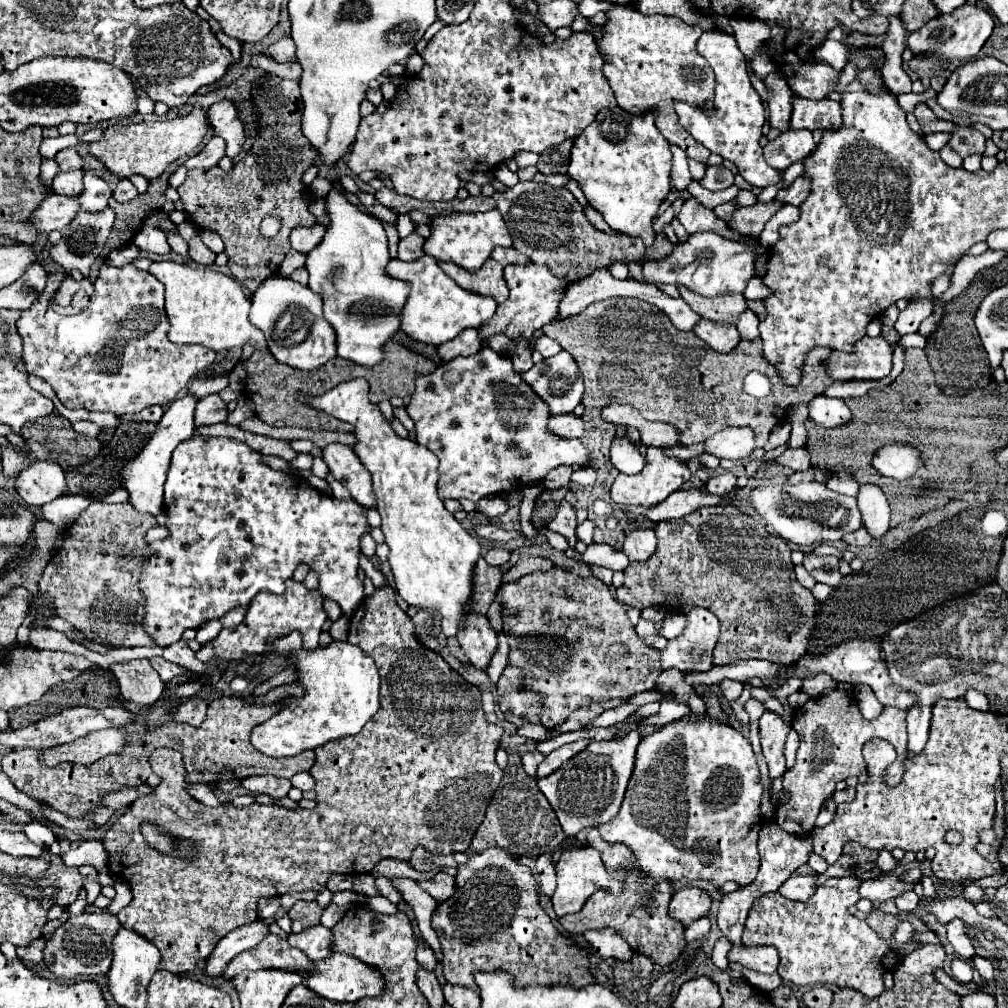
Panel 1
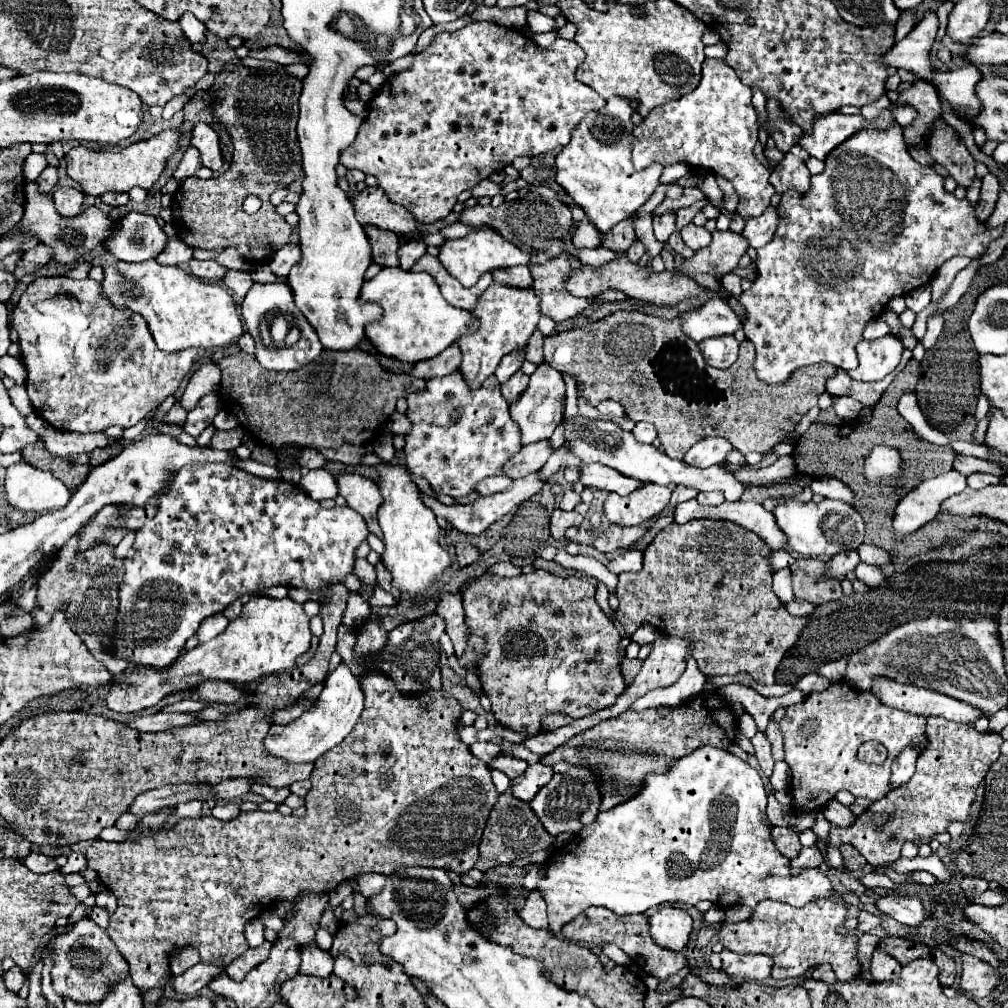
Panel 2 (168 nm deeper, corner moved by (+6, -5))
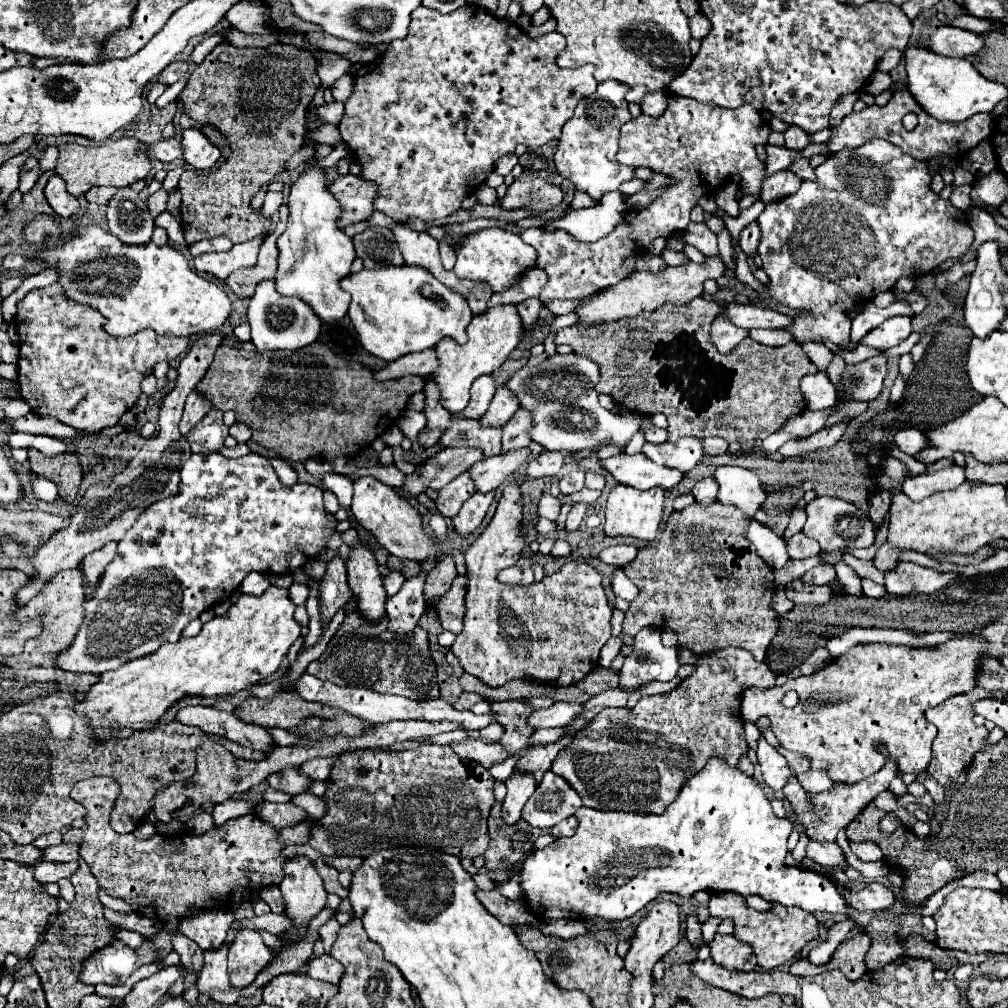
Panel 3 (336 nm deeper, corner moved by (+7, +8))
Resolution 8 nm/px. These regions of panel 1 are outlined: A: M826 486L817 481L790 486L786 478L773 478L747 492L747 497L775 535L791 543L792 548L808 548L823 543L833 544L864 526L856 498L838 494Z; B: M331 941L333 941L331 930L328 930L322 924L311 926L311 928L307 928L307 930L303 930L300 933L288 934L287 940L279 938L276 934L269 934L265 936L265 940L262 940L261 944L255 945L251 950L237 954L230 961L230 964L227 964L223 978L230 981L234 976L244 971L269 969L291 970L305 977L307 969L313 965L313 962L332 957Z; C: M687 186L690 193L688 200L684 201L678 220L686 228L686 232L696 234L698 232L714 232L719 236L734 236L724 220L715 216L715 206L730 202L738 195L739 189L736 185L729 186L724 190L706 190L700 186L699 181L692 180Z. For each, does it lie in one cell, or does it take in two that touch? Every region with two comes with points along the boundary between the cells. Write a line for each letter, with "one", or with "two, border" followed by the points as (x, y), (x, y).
A: one
B: two, border (287, 940), (291, 946), (297, 947), (312, 963)
C: two, border (691, 197), (702, 204), (712, 210)

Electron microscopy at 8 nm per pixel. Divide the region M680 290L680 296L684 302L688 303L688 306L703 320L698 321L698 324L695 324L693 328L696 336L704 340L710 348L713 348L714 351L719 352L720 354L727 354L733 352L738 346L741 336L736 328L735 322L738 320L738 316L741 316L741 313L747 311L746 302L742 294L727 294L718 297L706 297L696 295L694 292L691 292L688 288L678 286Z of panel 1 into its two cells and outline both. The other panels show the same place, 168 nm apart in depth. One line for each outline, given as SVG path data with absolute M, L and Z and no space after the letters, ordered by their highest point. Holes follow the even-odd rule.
M678 286L680 296L684 302L703 320L735 324L738 316L747 311L746 302L742 294L727 294L718 297L696 295L688 288Z
M700 320L698 324L695 324L693 331L710 348L720 354L733 352L741 340L735 324Z

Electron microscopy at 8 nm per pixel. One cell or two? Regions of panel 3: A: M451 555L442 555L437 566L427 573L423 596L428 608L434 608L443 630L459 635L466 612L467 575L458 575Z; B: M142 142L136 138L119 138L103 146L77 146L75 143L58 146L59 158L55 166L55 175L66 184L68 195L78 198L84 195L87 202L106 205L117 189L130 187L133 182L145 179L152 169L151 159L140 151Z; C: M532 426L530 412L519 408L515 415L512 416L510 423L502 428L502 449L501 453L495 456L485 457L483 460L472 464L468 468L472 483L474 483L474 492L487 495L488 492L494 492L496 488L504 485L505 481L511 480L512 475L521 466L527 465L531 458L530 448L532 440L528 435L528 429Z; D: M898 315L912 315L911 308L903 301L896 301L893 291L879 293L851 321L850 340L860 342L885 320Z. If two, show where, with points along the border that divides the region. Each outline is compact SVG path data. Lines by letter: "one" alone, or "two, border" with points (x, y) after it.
A: two, border (457, 574), (442, 598), (434, 605), (434, 608)
B: two, border (116, 189), (113, 186), (98, 185), (83, 194)
C: two, border (527, 448), (522, 447), (500, 453)
D: two, border (896, 301), (885, 307), (869, 303)

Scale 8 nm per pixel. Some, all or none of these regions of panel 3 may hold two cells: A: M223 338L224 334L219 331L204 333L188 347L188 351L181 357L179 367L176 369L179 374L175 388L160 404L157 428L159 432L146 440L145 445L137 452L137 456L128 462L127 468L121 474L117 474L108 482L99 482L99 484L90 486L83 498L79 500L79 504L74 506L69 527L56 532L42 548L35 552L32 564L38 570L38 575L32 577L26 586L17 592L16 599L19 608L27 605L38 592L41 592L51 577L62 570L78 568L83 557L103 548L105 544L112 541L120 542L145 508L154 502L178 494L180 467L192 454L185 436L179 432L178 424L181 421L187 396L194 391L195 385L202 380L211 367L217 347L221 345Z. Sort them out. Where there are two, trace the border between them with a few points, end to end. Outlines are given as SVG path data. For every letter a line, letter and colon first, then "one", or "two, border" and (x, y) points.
A: one

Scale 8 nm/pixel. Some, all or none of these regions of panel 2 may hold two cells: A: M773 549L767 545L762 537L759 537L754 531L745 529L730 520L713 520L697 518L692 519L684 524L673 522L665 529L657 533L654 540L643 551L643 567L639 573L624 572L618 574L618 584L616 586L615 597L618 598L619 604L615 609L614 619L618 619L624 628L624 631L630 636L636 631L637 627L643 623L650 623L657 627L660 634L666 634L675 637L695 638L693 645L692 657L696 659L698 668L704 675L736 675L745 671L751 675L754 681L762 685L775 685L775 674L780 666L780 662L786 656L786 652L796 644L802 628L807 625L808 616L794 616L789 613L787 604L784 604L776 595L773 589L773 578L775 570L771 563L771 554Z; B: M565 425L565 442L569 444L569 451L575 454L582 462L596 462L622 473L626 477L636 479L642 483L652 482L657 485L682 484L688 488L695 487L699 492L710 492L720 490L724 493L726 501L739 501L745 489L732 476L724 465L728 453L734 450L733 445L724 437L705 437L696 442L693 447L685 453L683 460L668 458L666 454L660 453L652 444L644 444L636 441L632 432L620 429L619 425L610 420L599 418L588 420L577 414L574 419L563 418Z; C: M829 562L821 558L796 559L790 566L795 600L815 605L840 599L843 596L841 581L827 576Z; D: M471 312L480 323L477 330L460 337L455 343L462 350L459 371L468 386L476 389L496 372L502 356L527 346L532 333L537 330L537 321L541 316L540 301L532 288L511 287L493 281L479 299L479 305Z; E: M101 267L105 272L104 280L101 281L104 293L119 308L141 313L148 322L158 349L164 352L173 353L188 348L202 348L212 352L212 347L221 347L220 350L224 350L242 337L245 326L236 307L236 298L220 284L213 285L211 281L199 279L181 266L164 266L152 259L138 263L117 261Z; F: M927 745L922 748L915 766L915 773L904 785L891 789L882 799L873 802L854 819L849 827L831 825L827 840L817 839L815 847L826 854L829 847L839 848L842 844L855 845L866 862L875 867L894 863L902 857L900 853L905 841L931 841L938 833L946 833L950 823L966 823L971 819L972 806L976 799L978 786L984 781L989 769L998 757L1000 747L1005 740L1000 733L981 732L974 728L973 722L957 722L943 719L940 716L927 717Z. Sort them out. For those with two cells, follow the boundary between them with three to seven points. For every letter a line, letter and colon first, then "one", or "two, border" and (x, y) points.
A: one
B: two, border (682, 460), (700, 467), (711, 465), (723, 466)
C: one
D: one
E: one
F: one

